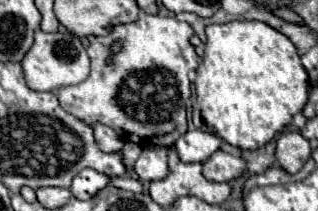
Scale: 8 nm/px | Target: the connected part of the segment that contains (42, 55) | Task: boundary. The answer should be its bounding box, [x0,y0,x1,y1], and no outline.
[21,30,89,92]

